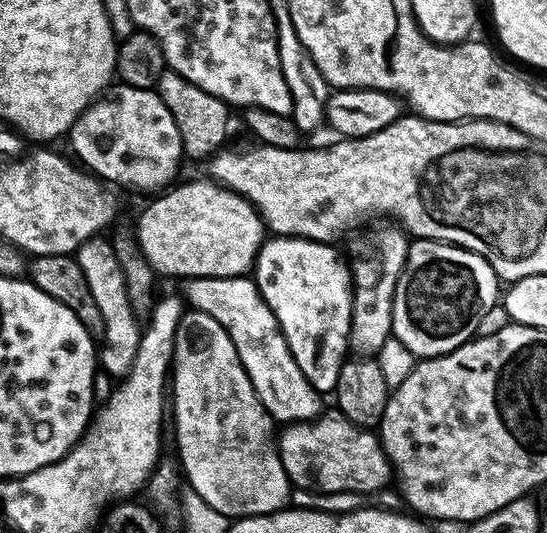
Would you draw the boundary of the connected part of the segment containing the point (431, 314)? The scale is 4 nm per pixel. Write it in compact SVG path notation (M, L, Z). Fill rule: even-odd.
M414 239L409 245L407 262L403 266L403 270L399 274L399 282L395 286L395 298L393 299L393 309L391 310L391 318L393 319L392 339L403 342L403 346L407 346L407 350L411 350L411 354L414 358L428 358L431 356L442 356L443 354L447 354L451 350L455 350L459 345L465 344L478 335L479 329L477 329L477 327L484 322L485 315L487 315L496 304L498 307L499 297L502 295L502 292L503 288L499 283L497 271L479 254L475 254L466 248L456 248L453 244L442 244L439 240Z

